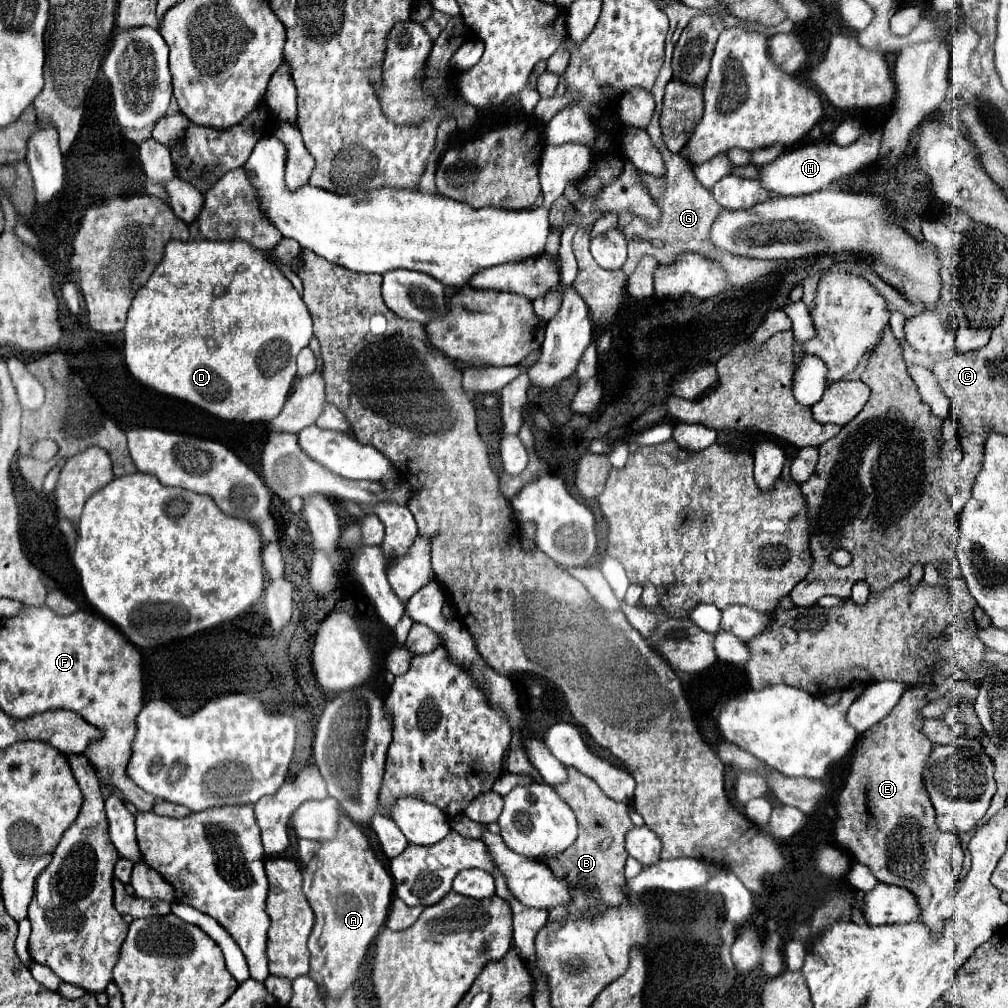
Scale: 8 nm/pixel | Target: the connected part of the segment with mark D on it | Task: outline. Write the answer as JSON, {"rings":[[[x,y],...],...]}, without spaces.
{"rings":[[[170,240],[164,248],[164,256],[162,256],[160,264],[154,268],[148,282],[140,290],[136,290],[136,294],[132,298],[126,328],[124,328],[124,358],[126,358],[126,366],[132,372],[132,376],[136,380],[140,380],[144,386],[148,386],[160,394],[168,394],[172,398],[190,402],[222,420],[270,424],[284,408],[284,402],[292,388],[292,380],[296,376],[296,356],[302,348],[306,348],[310,344],[310,338],[312,338],[312,316],[310,316],[300,292],[292,286],[292,282],[274,264],[270,264],[262,256],[260,250],[252,248],[248,242],[242,242],[242,240],[228,240],[228,242]]]}

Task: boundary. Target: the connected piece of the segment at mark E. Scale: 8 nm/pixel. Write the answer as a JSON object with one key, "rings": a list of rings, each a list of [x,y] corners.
{"rings":[[[912,686],[904,690],[904,696],[896,708],[884,720],[860,734],[850,766],[850,776],[838,798],[840,820],[836,826],[836,840],[848,852],[852,852],[858,862],[866,864],[880,882],[896,884],[914,892],[922,910],[920,922],[924,922],[930,930],[940,932],[948,914],[950,896],[960,880],[964,850],[954,834],[940,832],[940,828],[936,828],[936,812],[924,788],[924,768],[934,744],[924,736],[924,732],[920,732],[920,724],[926,720],[922,716],[922,708],[928,704],[928,694],[934,688],[936,686]]]}

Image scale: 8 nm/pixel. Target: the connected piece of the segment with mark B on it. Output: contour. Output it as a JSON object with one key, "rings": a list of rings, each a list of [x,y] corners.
{"rings":[[[566,768],[566,772],[568,780],[554,786],[554,790],[574,810],[580,832],[572,848],[566,848],[560,856],[550,856],[540,862],[546,862],[556,876],[568,876],[568,884],[572,884],[572,892],[576,892],[576,900],[572,900],[568,908],[554,908],[548,912],[550,924],[570,914],[592,916],[592,912],[604,912],[604,908],[618,908],[630,898],[628,892],[624,892],[624,862],[628,858],[624,836],[634,828],[630,820],[630,802],[616,802],[608,798],[590,776],[584,776],[576,768]]]}

